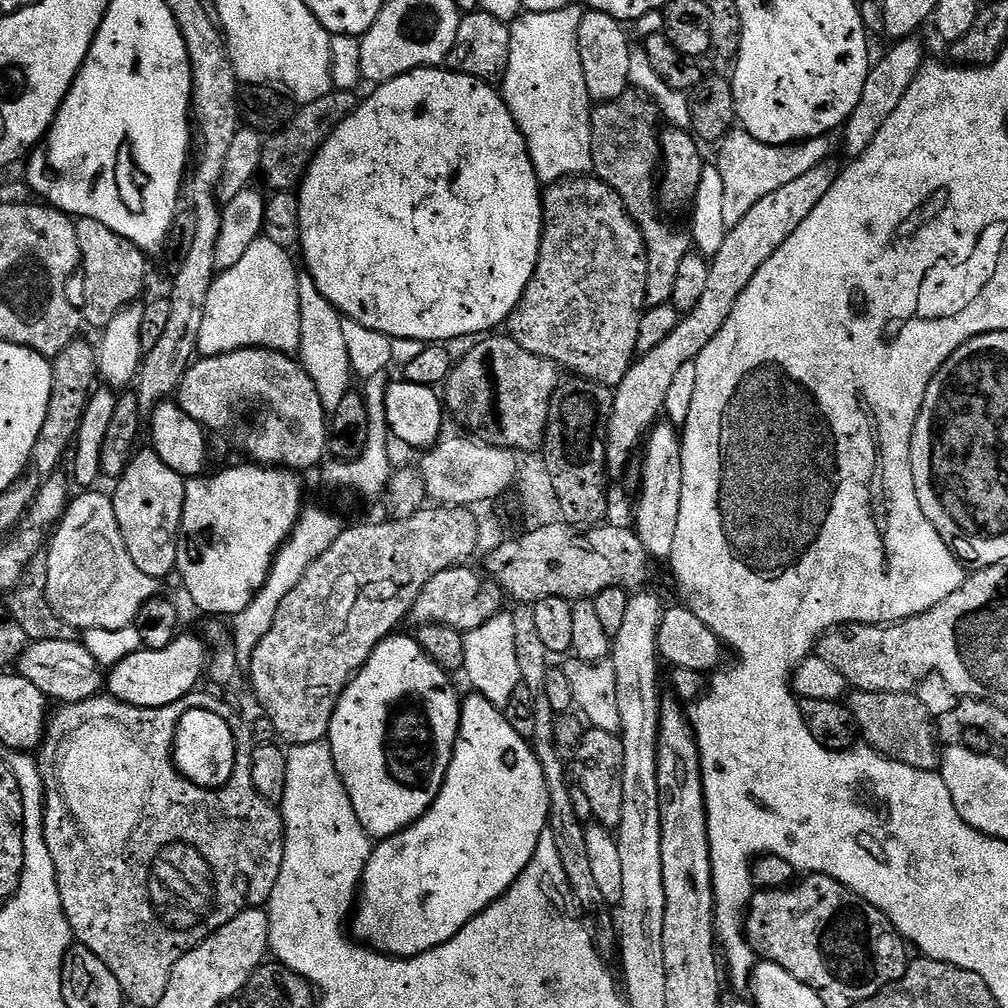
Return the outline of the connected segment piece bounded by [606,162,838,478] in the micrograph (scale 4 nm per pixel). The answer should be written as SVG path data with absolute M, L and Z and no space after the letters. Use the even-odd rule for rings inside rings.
M825 162L814 166L802 178L794 178L794 182L786 182L782 190L774 190L761 198L742 218L742 222L731 225L726 234L726 242L722 250L710 258L708 269L709 280L702 290L702 298L694 310L683 313L674 326L673 332L663 340L650 354L640 356L633 360L626 378L614 390L614 406L608 423L608 445L606 446L606 467L609 477L616 478L628 468L632 455L637 455L642 441L651 432L653 424L661 419L666 393L675 377L677 370L682 365L690 364L700 357L702 350L710 346L710 342L726 326L726 318L734 310L738 298L742 298L742 290L750 286L750 278L774 258L778 246L810 218L814 206L826 198L830 186L834 186L838 175L838 168L832 162ZM637 447L637 450L636 450Z

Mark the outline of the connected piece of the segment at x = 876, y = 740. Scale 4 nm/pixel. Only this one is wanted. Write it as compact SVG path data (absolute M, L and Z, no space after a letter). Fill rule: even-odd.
M857 692L846 700L854 714L863 743L881 756L902 762L911 768L935 772L942 759L941 745L936 745L936 724L928 708L912 692Z

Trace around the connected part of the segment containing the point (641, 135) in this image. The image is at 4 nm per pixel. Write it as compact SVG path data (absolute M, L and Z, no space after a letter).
M628 90L613 100L597 103L592 109L592 172L597 180L606 182L606 186L619 194L640 228L646 246L648 308L672 303L682 258L686 258L686 254L694 248L691 235L687 231L679 232L663 216L665 213L658 199L658 169L662 164L658 129L661 124L660 109L647 96L635 90Z

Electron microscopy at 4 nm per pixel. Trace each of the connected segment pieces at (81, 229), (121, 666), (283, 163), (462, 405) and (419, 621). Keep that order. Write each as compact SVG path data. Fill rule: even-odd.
M94 218L75 221L80 247L82 276L84 272L84 300L82 320L96 330L103 330L124 308L131 308L144 292L144 283L148 280L149 257L134 242L114 234L110 226L102 226Z
M177 635L176 639L170 642L165 649L152 650L144 648L139 652L130 654L130 658L122 658L106 676L106 692L113 700L118 700L130 708L154 708L170 706L178 702L182 697L197 691L200 675L204 676L206 665L209 663L210 652L204 649L205 641L199 640L196 636Z
M330 91L322 98L318 98L318 102L303 105L279 132L271 133L263 141L264 153L261 156L259 175L262 178L264 176L272 192L291 192L299 185L324 140L330 138L332 131L356 108L356 95L355 91Z
M492 334L476 342L481 344L474 345L461 360L459 357L455 361L452 373L442 388L442 400L446 405L447 415L451 419L453 416L458 423L465 424L469 433L475 434L486 444L539 453L544 447L544 435L550 418L550 402L562 383L562 369L553 360L530 354L530 350L522 350L522 346L518 346L518 342L514 342L511 336L496 335L500 334Z
M457 566L442 570L442 574L434 574L426 586L422 586L422 594L414 602L410 613L413 625L445 624L462 633L473 632L494 618L505 607L506 597L496 581L487 574L475 572L472 566Z

